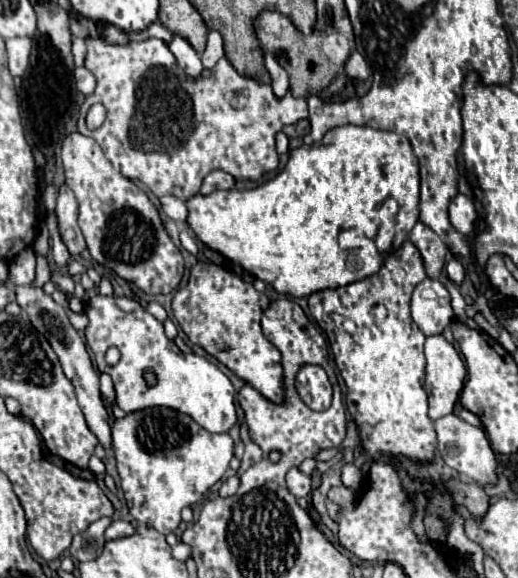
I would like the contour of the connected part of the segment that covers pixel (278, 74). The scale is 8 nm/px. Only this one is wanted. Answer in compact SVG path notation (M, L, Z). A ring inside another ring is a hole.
M265 53L265 65L267 65L267 71L271 73L271 79L273 79L271 87L273 87L275 97L279 97L279 99L285 97L285 93L289 91L289 77L287 77L285 69L269 53Z

